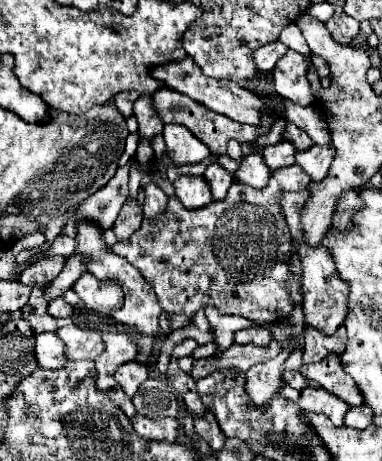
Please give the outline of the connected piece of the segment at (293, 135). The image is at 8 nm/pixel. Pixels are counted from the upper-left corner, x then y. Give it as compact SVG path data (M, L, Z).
M288 124L286 132L284 132L284 138L288 138L296 146L296 150L306 150L306 148L314 146L312 138L304 130L300 130L298 126L294 126L294 124Z

